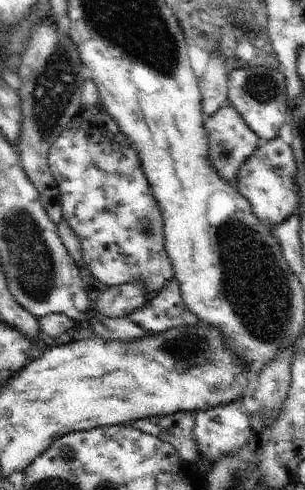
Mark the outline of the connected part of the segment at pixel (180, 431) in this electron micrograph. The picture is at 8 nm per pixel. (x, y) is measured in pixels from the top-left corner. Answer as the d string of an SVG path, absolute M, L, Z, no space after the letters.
M177 411L172 415L137 419L125 425L131 425L133 429L139 429L143 433L151 433L159 437L161 441L173 445L179 457L184 461L195 463L200 457L195 437L193 437L193 415L191 413Z

